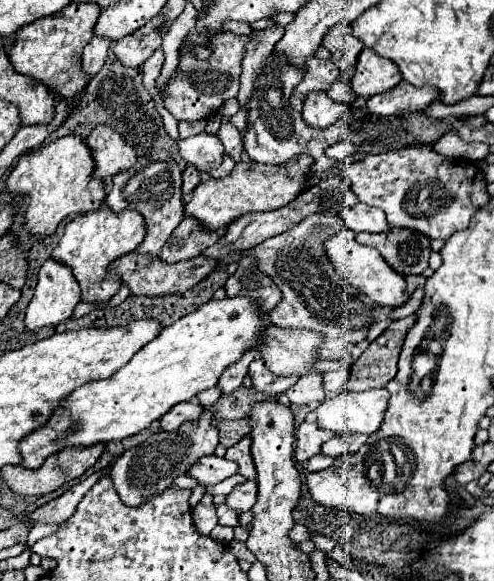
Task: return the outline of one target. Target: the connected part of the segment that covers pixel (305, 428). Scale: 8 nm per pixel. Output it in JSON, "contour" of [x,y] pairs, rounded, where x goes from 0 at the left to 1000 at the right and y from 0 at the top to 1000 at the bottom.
{"contour":[[[609,728],[601,745],[597,745],[597,790],[605,797],[621,797],[621,790],[630,790],[634,783],[646,780],[650,766],[670,756],[678,745],[674,742],[658,742],[646,738],[634,728]]]}

